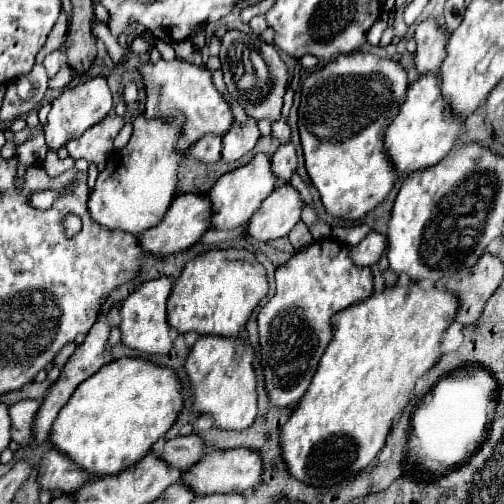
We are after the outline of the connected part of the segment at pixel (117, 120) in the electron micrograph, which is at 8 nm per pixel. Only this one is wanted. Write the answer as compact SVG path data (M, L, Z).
M108 115L106 119L102 119L94 127L90 127L82 137L66 143L68 155L74 159L86 159L86 161L94 161L94 163L106 161L108 155L112 153L112 141L118 135L118 131L122 129L122 125L124 125L122 117Z

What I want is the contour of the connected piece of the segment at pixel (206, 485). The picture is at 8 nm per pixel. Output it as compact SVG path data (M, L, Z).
M226 449L226 451L210 451L204 455L200 463L190 467L182 481L192 487L198 495L210 495L210 493L246 493L248 489L256 489L262 483L264 477L264 461L260 457L260 451L254 449Z

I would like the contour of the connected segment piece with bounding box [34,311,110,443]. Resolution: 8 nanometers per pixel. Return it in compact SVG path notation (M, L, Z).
M110 311L98 315L96 323L92 325L92 329L90 329L88 335L86 335L86 341L84 341L82 345L78 345L78 349L74 351L74 355L72 355L72 357L68 359L68 363L64 365L62 375L58 377L58 381L48 389L48 393L46 393L46 397L44 397L44 403L42 403L42 407L40 407L40 411L38 411L38 417L36 417L36 425L34 425L34 443L42 443L42 441L48 437L54 419L58 417L60 409L62 409L64 403L70 399L70 395L74 393L74 389L76 389L82 381L86 381L88 377L92 377L94 373L98 373L98 371L102 369L102 365L106 363L106 359L104 359L104 345L108 343L108 337L110 337L110 323L108 323L108 317L110 317Z

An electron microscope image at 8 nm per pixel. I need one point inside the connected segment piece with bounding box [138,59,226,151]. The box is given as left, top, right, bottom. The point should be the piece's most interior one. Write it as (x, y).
(169, 85)

